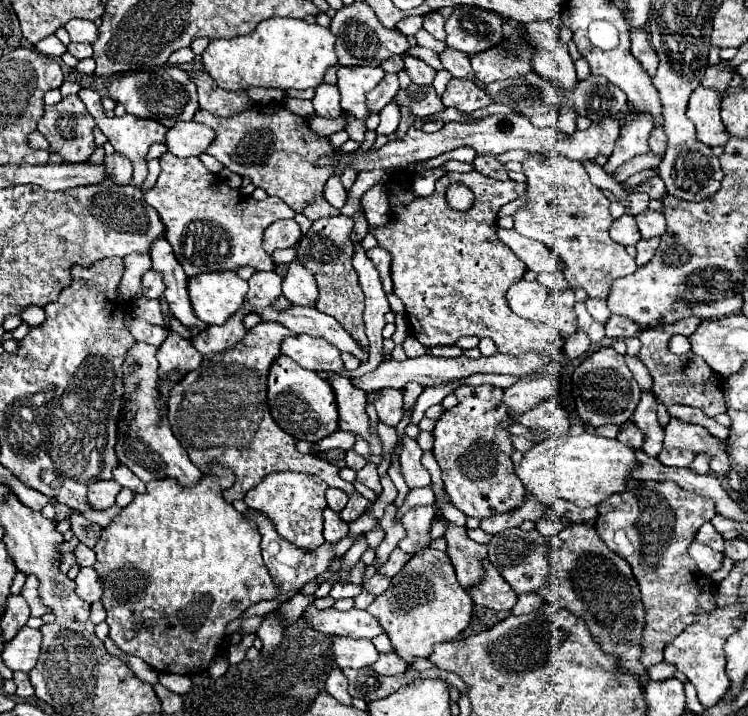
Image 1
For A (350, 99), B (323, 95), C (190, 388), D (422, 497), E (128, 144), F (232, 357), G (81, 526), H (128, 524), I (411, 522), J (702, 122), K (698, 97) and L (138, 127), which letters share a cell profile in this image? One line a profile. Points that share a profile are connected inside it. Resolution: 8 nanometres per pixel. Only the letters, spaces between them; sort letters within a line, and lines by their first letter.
A
B
C F
D
E L
G
H
I
J K

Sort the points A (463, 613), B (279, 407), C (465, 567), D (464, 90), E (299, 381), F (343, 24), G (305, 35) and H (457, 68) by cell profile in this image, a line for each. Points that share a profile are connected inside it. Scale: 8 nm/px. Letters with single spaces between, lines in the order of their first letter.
A
B E
C
D
F
G
H

